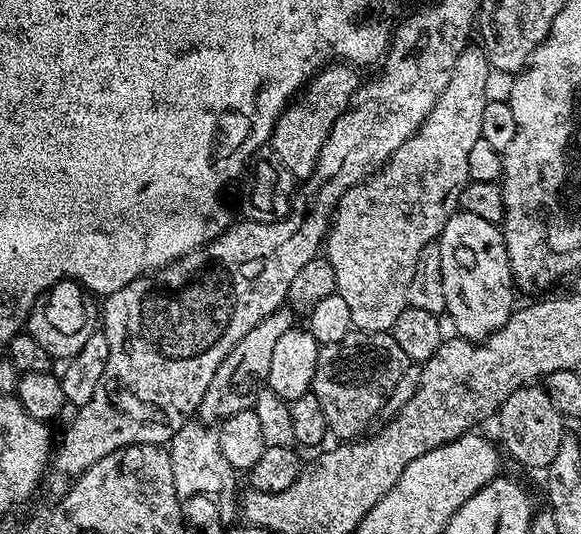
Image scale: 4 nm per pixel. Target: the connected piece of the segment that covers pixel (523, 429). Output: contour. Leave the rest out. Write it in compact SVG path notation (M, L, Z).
M527 383L512 391L512 395L508 395L508 399L504 399L504 403L498 408L497 421L507 451L524 468L544 471L552 463L552 459L556 459L556 451L560 451L564 436L564 418L541 384Z

